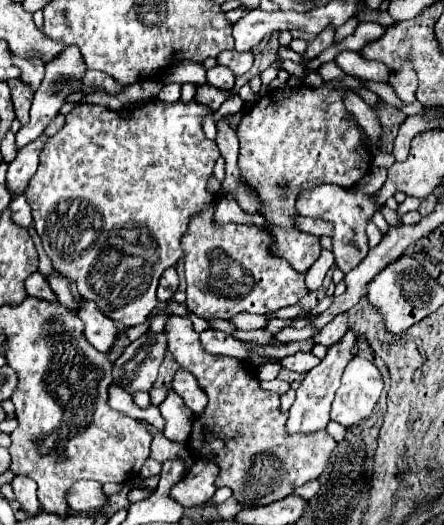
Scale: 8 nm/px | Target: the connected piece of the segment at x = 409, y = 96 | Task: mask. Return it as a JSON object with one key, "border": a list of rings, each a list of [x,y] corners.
{"border":[[[404,61],[402,67],[396,69],[396,71],[390,75],[388,83],[394,87],[396,95],[398,95],[406,105],[414,103],[414,99],[416,99],[416,87],[418,87],[418,77],[416,77],[416,71],[414,71],[414,67],[412,67],[412,61]]]}

